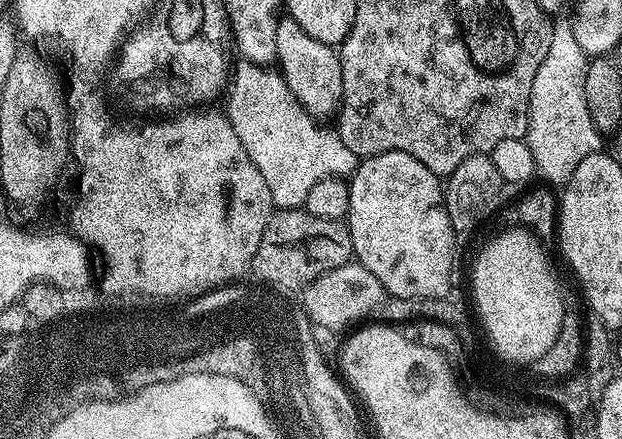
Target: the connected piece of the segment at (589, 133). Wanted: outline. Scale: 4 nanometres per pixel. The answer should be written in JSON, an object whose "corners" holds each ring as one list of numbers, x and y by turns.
{"corners":[[569,19,553,21,552,42,536,78,532,78,530,91,530,117,524,137,532,150,534,167,550,186,564,186,576,174,576,166,588,158,588,154,603,151,603,133,596,130,592,116,588,114,588,102,584,102,584,74,588,57,576,43]]}

